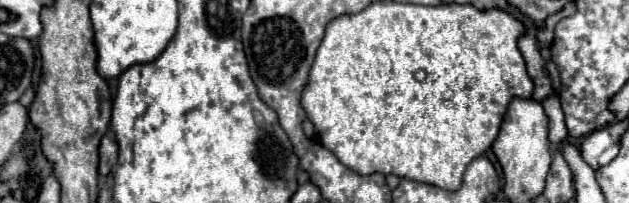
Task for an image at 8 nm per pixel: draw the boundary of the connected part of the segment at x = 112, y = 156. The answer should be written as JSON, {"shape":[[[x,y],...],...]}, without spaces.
{"shape":[[[104,136],[102,144],[100,144],[100,166],[98,166],[98,172],[102,176],[108,176],[110,170],[112,170],[112,160],[116,160],[116,158],[118,158],[116,142],[110,136]]]}

